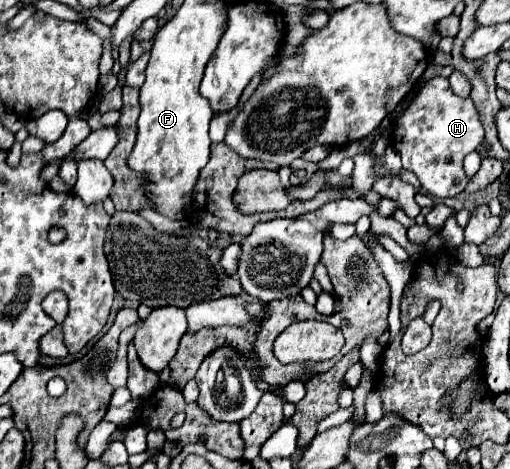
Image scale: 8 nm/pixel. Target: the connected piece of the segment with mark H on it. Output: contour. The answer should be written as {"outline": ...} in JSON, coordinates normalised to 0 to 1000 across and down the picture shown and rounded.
{"outline":[[[851,164],[843,168],[824,194],[820,203],[812,207],[808,224],[800,228],[800,237],[780,254],[776,271],[773,271],[773,284],[769,284],[769,313],[776,318],[776,326],[788,335],[788,352],[792,360],[800,365],[812,365],[816,377],[824,382],[824,394],[855,416],[855,420],[890,420],[898,412],[910,407],[914,390],[910,386],[910,360],[906,360],[906,343],[918,326],[933,322],[937,309],[949,301],[949,271],[941,262],[941,249],[937,249],[937,237],[925,220],[922,207],[898,207],[882,194],[882,181],[878,181],[878,168],[871,164]]]}

